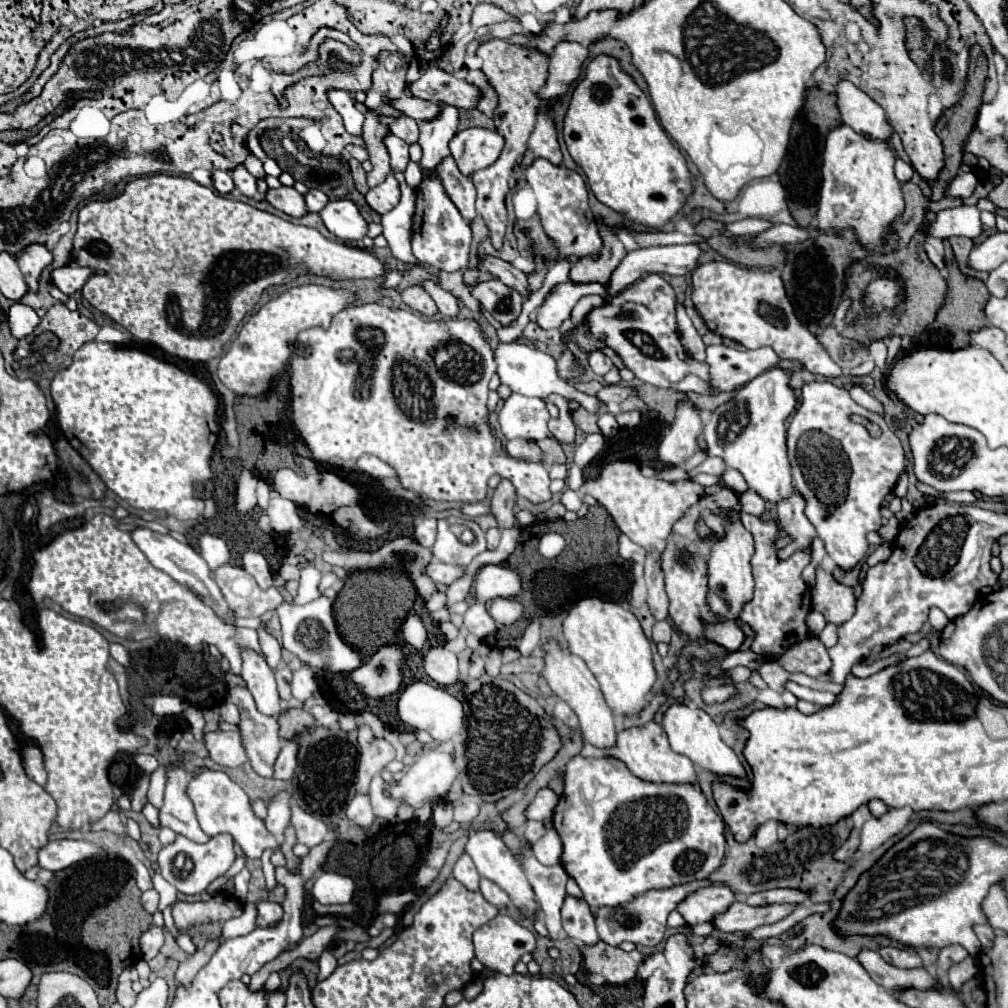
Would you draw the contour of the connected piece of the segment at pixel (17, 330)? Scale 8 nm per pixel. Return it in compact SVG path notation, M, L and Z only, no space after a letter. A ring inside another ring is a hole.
M16 301L16 303L12 303L12 307L8 311L8 323L10 323L12 335L16 339L22 339L34 331L34 327L40 323L40 317L36 315L36 311L32 307Z

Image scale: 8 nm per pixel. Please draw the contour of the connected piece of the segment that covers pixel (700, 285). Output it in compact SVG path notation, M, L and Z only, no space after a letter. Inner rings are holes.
M730 261L702 263L692 271L690 299L712 333L728 337L746 349L772 347L780 359L798 361L810 373L824 377L842 375L842 369L830 359L818 337L796 317L778 271L746 269Z

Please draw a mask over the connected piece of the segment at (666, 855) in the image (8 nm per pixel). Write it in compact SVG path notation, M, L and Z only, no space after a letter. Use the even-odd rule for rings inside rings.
M582 755L568 761L564 779L564 793L554 809L552 825L564 845L562 865L566 873L576 879L592 909L598 905L620 905L648 889L664 889L706 879L722 865L726 853L724 823L696 785L642 781L614 757L588 759Z

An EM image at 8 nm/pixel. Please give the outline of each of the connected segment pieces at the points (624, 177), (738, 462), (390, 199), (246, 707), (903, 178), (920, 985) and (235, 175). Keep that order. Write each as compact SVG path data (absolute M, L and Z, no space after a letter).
M598 55L586 65L586 73L582 81L576 83L568 111L564 115L564 143L588 177L588 187L596 195L596 199L618 213L624 213L634 223L642 223L648 227L660 227L670 217L674 217L686 195L692 191L692 175L686 167L684 155L672 145L670 137L658 123L658 115L652 109L644 91L636 85L632 75L624 71L620 61L610 55Z
M770 367L756 379L740 387L734 397L716 407L704 427L708 455L718 455L732 469L738 469L748 487L762 499L778 503L794 491L790 461L786 455L786 419L796 409L796 395L790 387L792 373L782 367Z
M392 173L386 175L386 179L380 185L372 187L366 193L366 203L380 215L394 209L398 205L398 201L400 201L400 185Z
M232 687L228 691L228 701L236 703L242 711L242 721L238 727L254 771L260 777L272 777L274 763L282 747L278 737L278 721L256 711L254 699L246 687Z
M896 159L896 179L898 179L900 183L906 183L906 181L912 179L912 175L914 175L914 169L912 169L908 163Z
M862 949L858 953L858 963L866 969L866 973L884 989L888 991L900 991L908 987L916 989L928 989L938 985L938 979L932 977L924 967L920 969L898 969L896 965L886 963L878 951L872 949Z
M236 165L232 171L230 171L232 179L234 179L234 185L246 195L246 197L254 197L256 195L256 179L246 173L246 167L244 165Z

